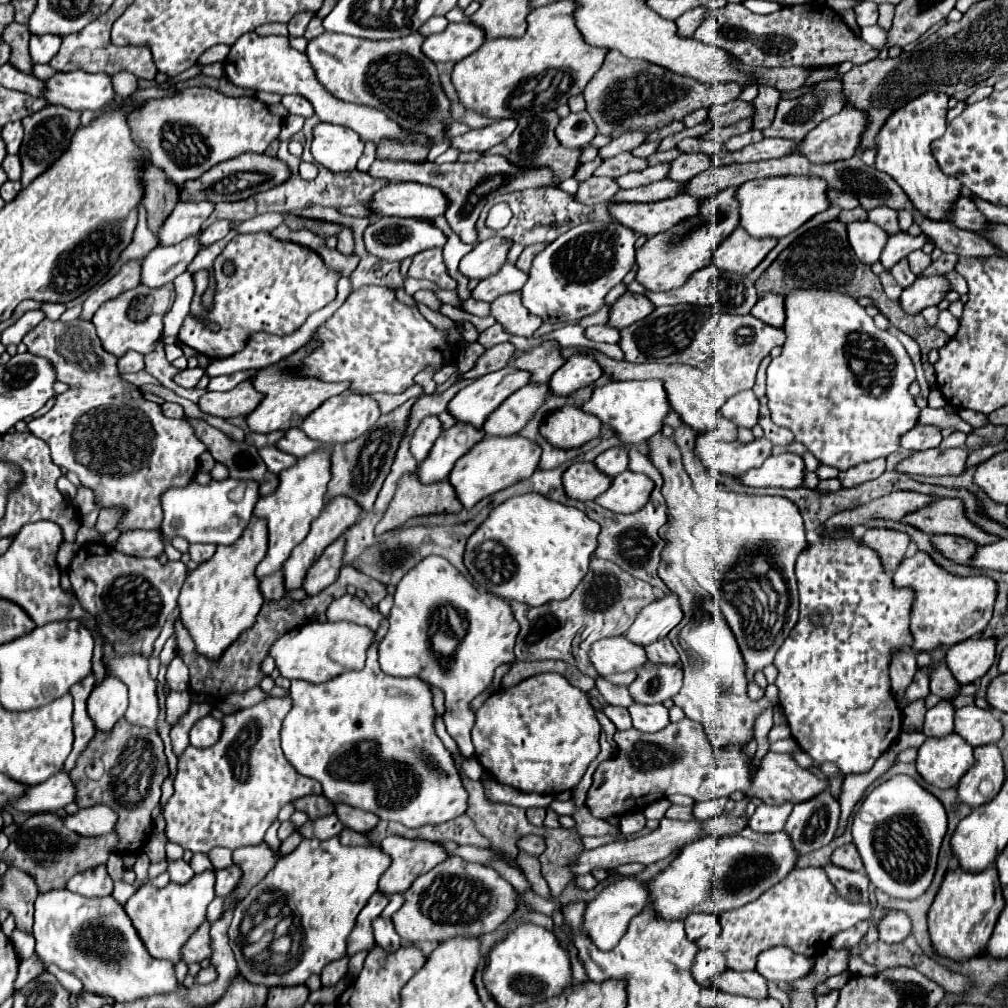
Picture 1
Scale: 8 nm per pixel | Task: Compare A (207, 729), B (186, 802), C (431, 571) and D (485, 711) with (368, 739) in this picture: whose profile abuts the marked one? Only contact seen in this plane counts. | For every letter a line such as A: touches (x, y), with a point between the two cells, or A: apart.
A: apart
B: touches (288, 759)
C: touches (397, 676)
D: apart

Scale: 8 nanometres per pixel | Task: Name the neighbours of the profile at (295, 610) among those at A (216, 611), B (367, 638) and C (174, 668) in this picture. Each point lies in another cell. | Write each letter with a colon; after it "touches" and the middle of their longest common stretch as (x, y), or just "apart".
A: touches (227, 648)
B: touches (293, 630)
C: touches (187, 667)

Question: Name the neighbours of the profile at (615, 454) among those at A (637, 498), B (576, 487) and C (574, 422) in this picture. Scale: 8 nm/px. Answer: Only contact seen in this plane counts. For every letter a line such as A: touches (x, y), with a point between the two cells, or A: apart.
A: touches (620, 473)
B: touches (602, 471)
C: apart

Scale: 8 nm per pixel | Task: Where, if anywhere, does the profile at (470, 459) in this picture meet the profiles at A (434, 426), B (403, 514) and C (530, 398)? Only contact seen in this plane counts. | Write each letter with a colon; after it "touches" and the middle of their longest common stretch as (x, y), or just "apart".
A: apart
B: touches (455, 493)
C: touches (502, 436)

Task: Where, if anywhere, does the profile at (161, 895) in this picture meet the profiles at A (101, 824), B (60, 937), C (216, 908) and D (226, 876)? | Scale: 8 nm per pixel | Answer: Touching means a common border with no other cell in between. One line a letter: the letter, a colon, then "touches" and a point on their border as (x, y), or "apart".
A: apart
B: touches (142, 939)
C: touches (207, 907)
D: touches (214, 883)

